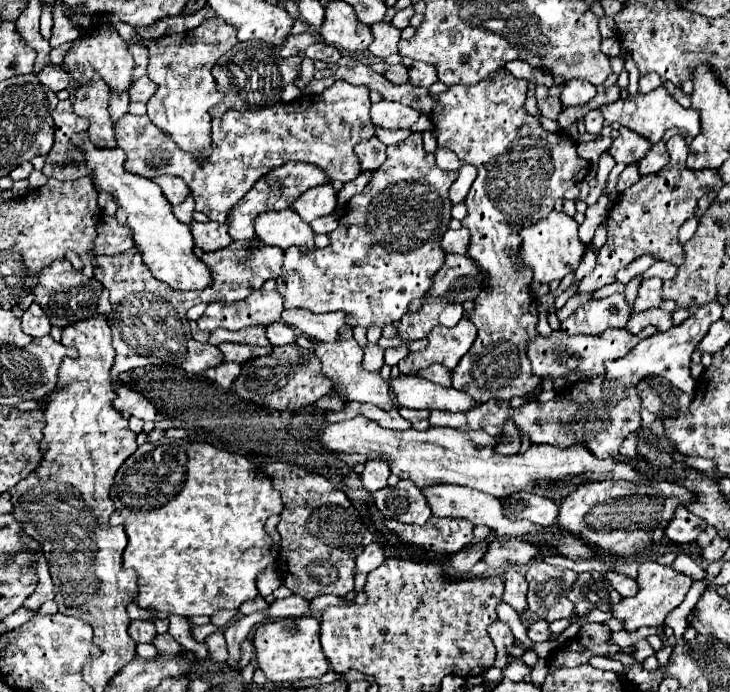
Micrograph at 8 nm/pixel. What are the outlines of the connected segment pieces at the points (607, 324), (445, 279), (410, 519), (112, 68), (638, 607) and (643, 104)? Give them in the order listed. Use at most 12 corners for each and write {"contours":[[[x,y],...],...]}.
{"contours":[[[624,294],[582,304],[562,322],[568,336],[624,328]],[[446,254],[428,298],[452,304],[476,300],[486,290],[480,266]],[[400,480],[372,494],[380,514],[408,524],[430,518],[414,482]],[[116,30],[76,40],[64,58],[82,86],[92,72],[116,94],[130,88],[134,60]],[[644,562],[638,594],[612,606],[626,630],[662,626],[692,578]],[[664,86],[600,106],[606,122],[652,144],[668,128],[701,130],[696,110]]]}

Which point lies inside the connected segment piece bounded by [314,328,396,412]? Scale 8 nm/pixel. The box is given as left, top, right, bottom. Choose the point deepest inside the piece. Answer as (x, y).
(342, 362)

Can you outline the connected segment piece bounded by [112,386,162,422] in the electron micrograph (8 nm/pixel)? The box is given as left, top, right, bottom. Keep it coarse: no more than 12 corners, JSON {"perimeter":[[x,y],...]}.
{"perimeter":[[128,386],[116,388],[112,404],[144,422],[162,420],[156,406]]}

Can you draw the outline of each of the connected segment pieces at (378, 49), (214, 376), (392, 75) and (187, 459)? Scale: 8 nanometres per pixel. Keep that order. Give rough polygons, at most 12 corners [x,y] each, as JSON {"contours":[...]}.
{"contours":[[[392,22],[372,26],[370,52],[388,58],[398,52],[400,28]],[[220,362],[202,372],[222,388],[230,388],[240,364]],[[390,66],[384,76],[394,84],[408,82],[408,66]],[[162,438],[110,498],[140,608],[206,614],[276,562],[272,478]]]}

